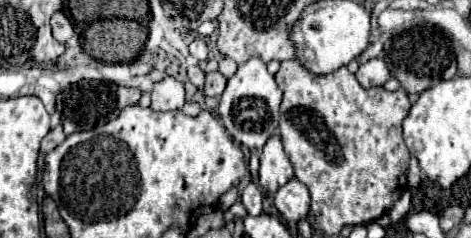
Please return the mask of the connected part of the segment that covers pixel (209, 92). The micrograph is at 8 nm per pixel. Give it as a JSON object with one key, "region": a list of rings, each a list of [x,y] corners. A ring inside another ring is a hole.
{"region":[[[212,71],[212,73],[206,73],[206,83],[204,83],[204,95],[206,97],[220,97],[226,89],[226,77],[218,71]]]}

